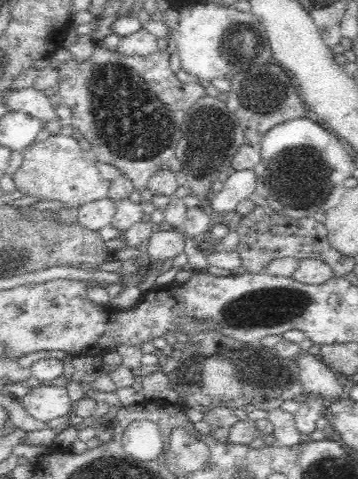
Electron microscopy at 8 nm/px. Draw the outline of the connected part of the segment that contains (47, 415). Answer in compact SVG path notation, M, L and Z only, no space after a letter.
M31 383L31 389L19 401L36 420L46 423L64 414L72 414L74 409L66 388L39 383Z

